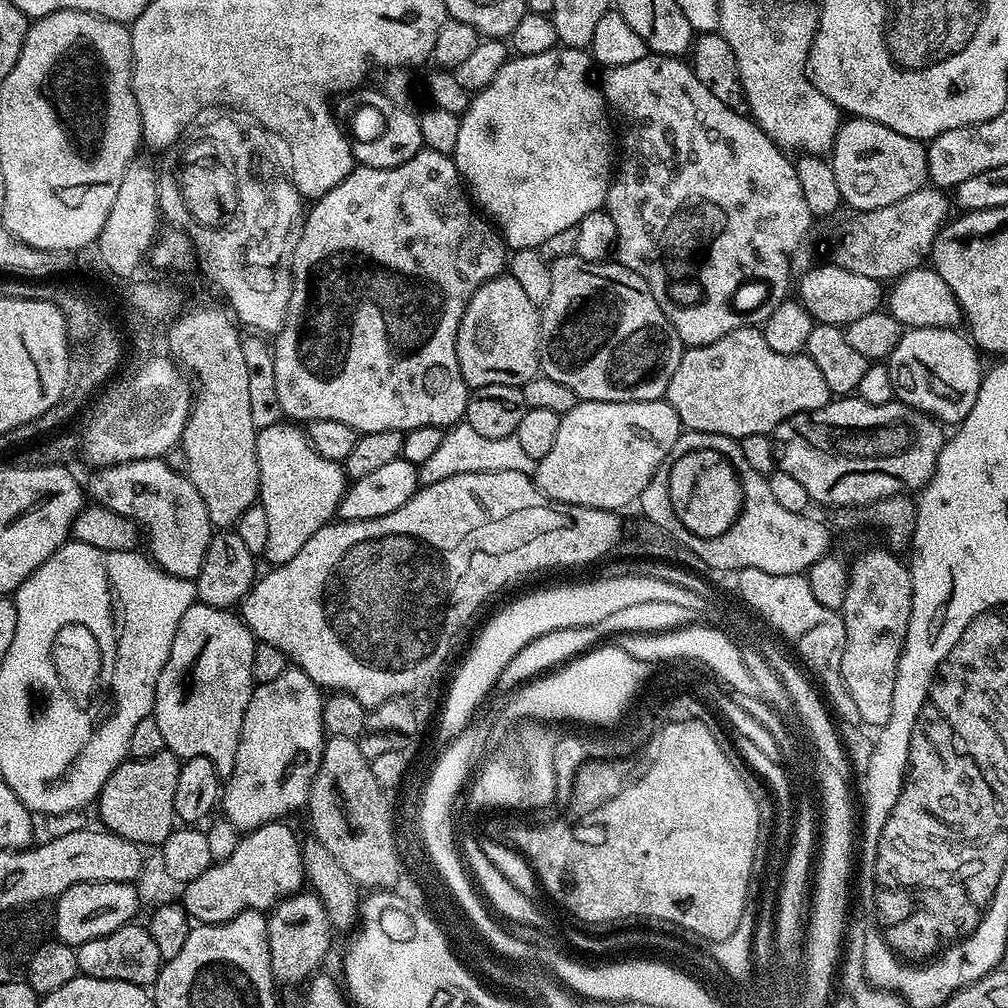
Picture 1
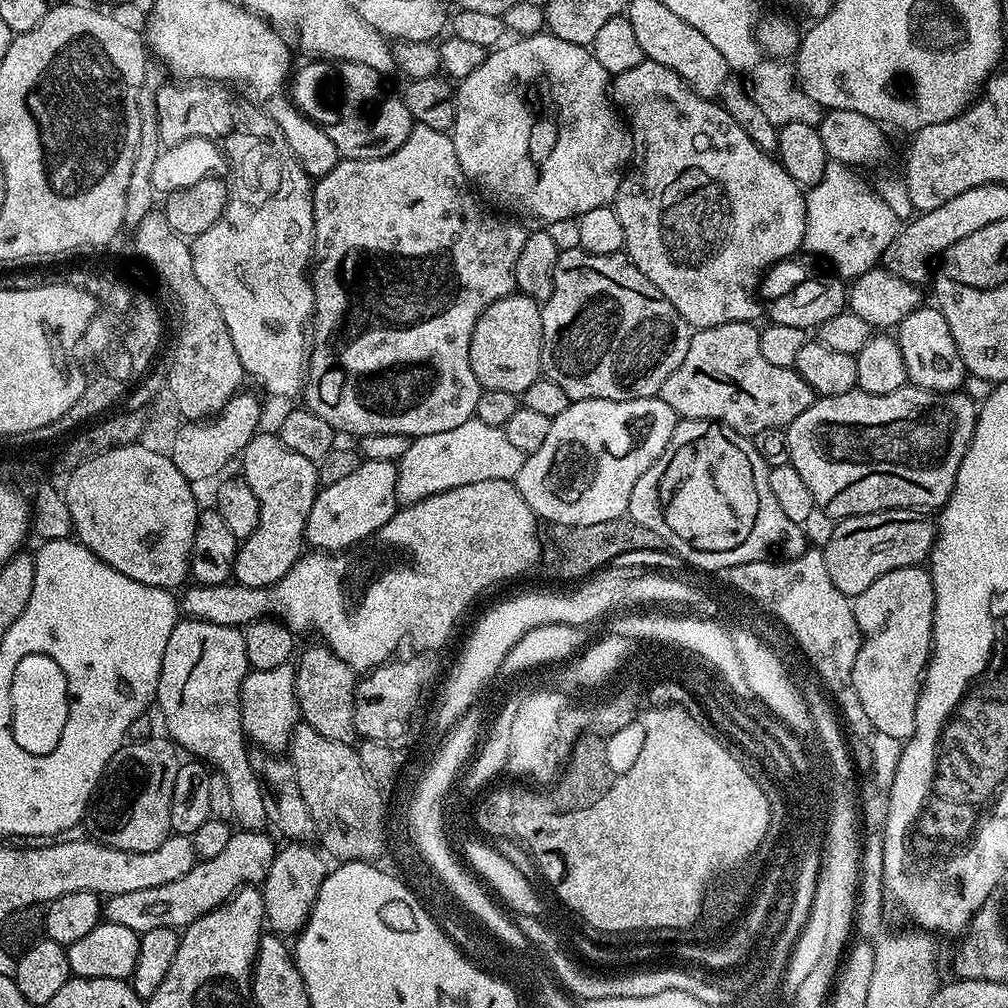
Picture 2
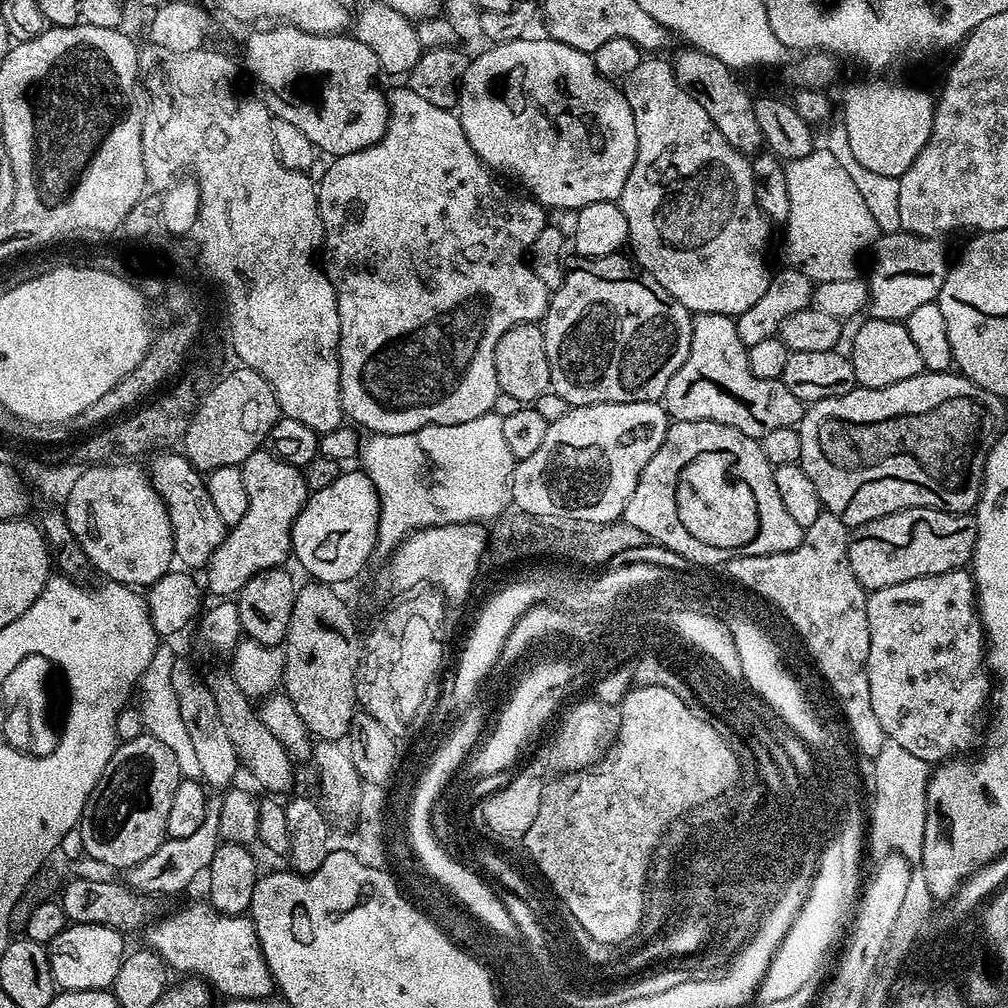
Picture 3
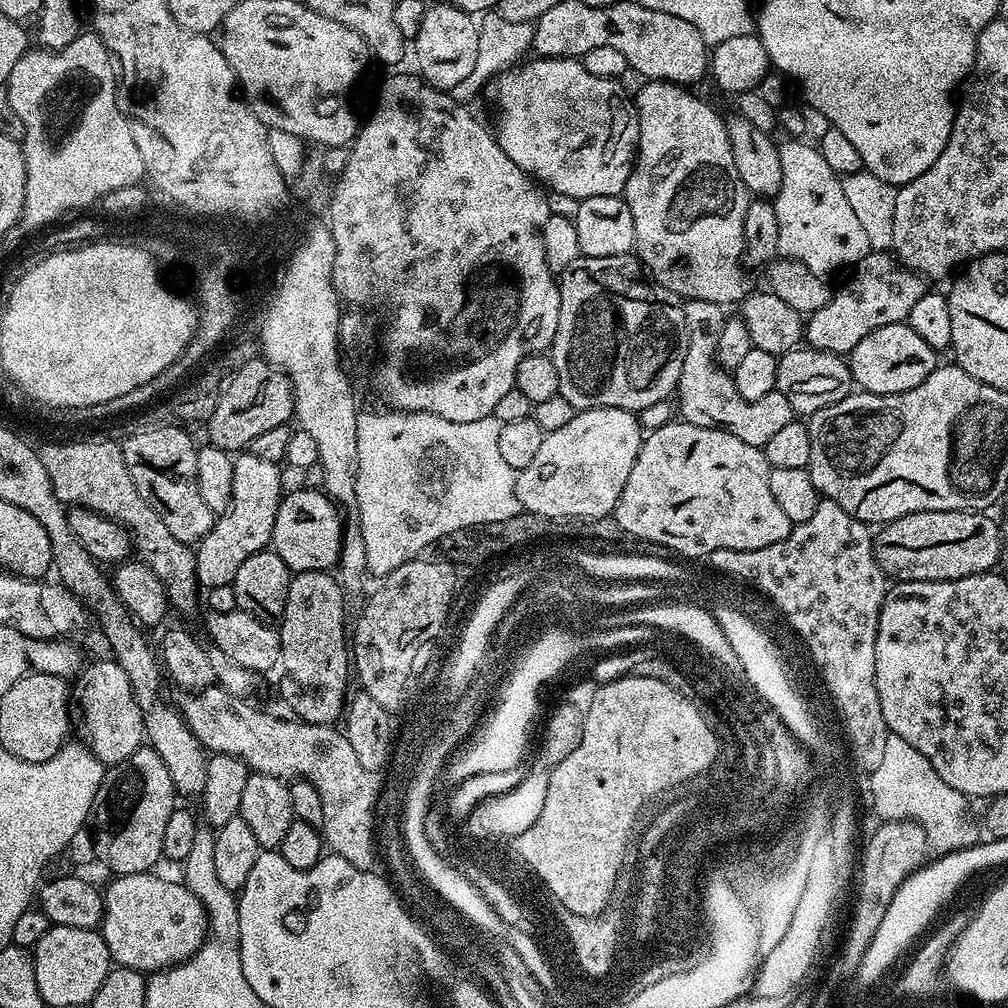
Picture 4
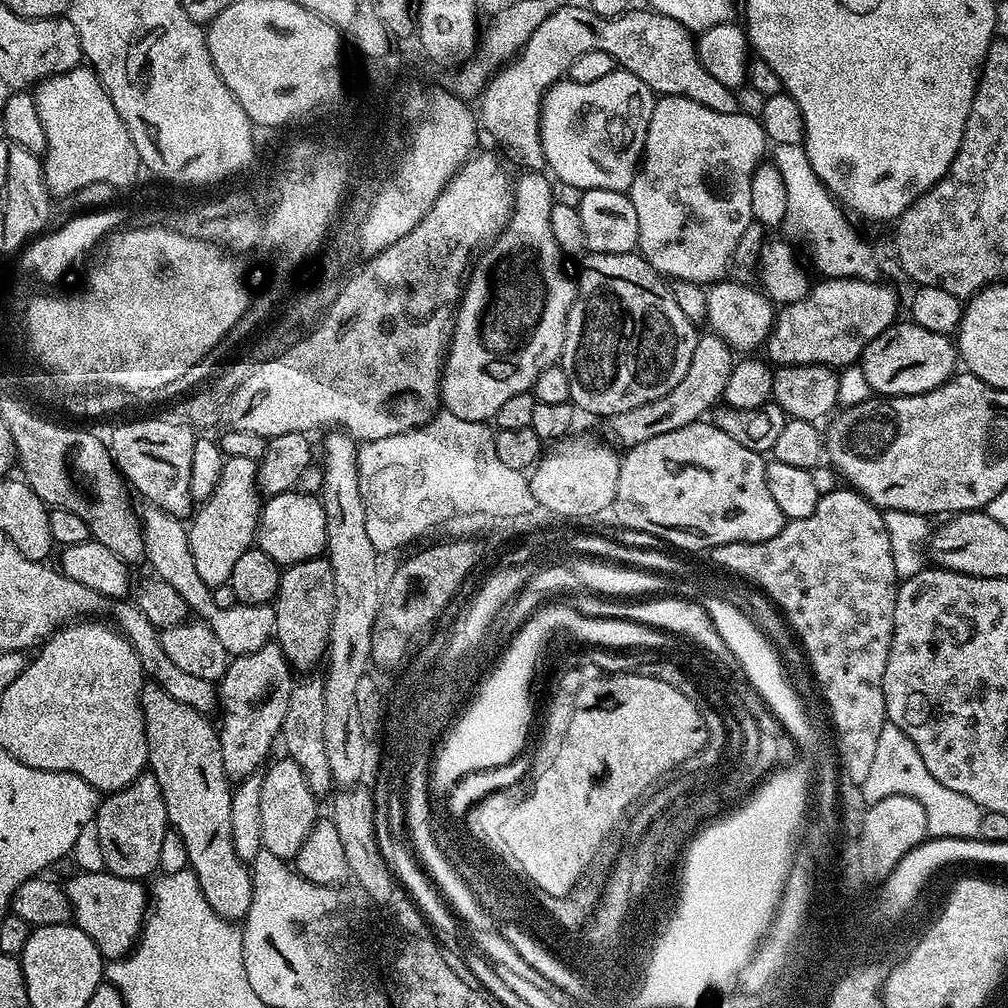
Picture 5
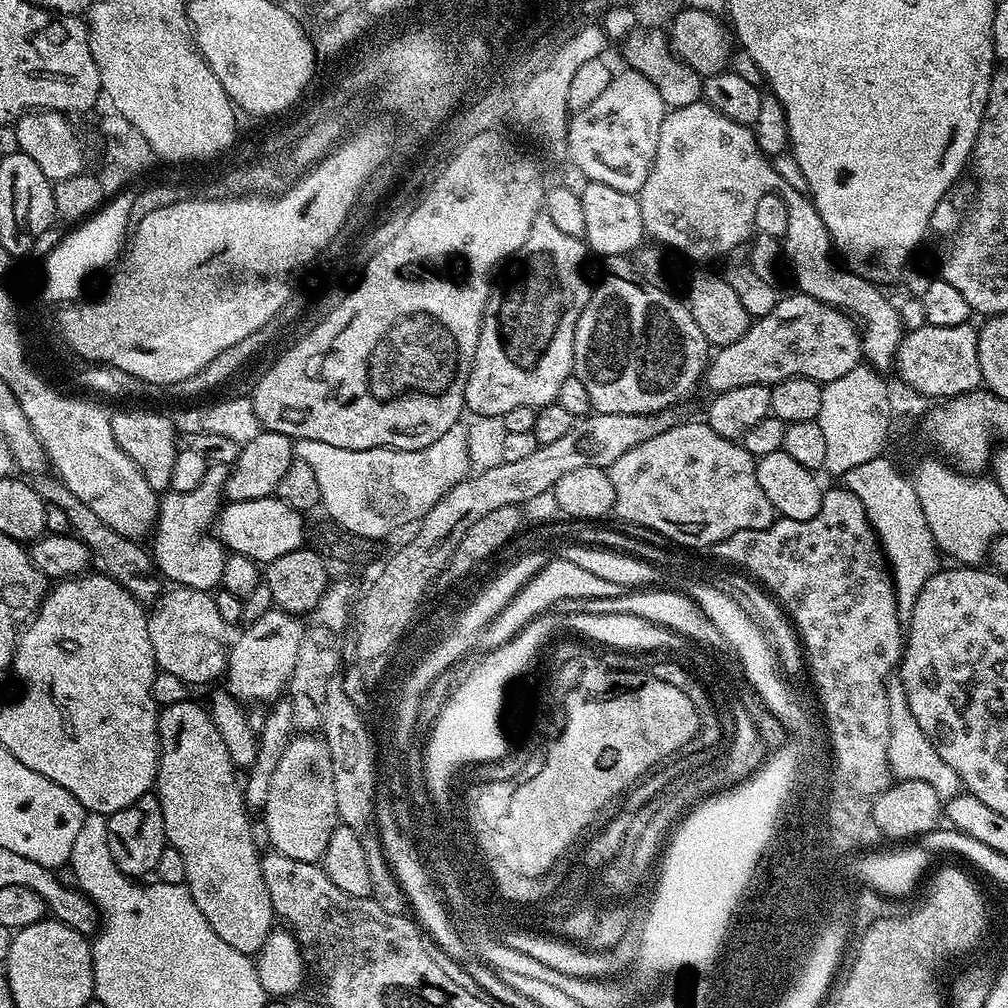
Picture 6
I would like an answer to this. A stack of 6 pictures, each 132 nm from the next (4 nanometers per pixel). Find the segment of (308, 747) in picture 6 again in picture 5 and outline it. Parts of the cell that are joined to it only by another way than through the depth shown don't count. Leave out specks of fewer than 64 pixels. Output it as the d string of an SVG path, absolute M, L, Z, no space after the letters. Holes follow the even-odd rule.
M283 758L269 772L263 773L262 782L262 838L263 851L274 854L279 860L291 861L306 842L318 822L318 797L312 793L304 771L291 758Z

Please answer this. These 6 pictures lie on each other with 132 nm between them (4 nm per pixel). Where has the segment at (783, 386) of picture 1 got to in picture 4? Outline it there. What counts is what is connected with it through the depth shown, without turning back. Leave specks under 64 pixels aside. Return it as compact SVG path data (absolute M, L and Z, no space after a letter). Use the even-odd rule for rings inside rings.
M684 300L683 305L688 331L686 362L682 362L682 374L678 385L678 412L679 415L680 412L684 415L681 416L683 423L703 428L717 428L734 434L734 438L742 438L742 442L750 446L763 448L781 426L786 426L786 422L794 419L790 402L786 402L786 398L782 398L778 391L757 400L742 398L742 394L738 394L734 386L731 375L716 361L718 334L722 334L722 326L726 319L725 305L701 300Z

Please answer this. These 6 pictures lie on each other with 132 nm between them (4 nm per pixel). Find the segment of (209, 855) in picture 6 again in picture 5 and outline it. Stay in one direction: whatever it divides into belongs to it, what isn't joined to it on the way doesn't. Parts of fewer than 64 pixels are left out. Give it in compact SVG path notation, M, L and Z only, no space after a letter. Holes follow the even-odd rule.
M151 682L145 683L140 701L148 734L150 772L158 778L158 786L162 786L162 798L166 802L169 825L182 838L182 842L186 842L190 870L198 878L204 897L218 915L233 922L243 921L251 908L253 873L234 850L234 838L230 830L234 788L222 762L222 746L217 725L212 725L208 721L211 719L205 713L194 710L194 706L188 706L186 702L178 702L178 698L170 698L166 690Z

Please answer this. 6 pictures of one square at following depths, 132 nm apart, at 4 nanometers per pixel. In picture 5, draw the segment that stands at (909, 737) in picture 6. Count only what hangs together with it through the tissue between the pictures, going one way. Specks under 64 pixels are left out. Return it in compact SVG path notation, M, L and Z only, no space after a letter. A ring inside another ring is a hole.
M885 722L882 726L882 734L878 737L878 747L874 753L874 763L870 766L870 775L860 786L867 805L877 804L882 802L882 798L891 796L909 796L922 802L922 806L926 810L929 837L945 836L955 840L970 840L980 836L984 812L974 802L970 802L970 798L966 798L966 794L957 794L955 790L942 786L942 782L938 782L938 778L934 778L934 774L930 774L930 770L926 770L926 762L922 762L922 754L918 754L918 746L914 746L914 742L910 742L908 735L891 722Z

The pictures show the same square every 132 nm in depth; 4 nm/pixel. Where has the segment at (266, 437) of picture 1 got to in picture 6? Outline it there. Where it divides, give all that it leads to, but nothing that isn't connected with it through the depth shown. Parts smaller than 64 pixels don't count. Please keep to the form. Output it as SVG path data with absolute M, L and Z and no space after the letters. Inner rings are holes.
M209 463L206 470L206 478L198 482L198 486L189 492L165 491L159 497L160 515L156 518L154 535L151 537L150 551L153 560L156 561L156 570L165 581L173 580L171 583L176 586L212 592L221 587L220 579L222 570L226 566L226 549L215 535L203 536L208 527L213 527L214 521L220 515L220 509L225 503L225 488L229 478L230 468L227 464Z

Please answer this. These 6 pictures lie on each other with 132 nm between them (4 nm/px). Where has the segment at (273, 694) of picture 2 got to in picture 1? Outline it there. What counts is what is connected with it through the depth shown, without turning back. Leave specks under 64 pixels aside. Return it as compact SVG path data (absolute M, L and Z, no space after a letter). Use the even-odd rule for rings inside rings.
M295 666L288 667L279 678L274 678L274 682L256 684L253 687L252 697L246 706L246 714L242 718L234 770L222 788L223 819L231 822L241 833L252 832L263 824L288 818L291 812L296 812L299 808L301 811L307 805L312 780L323 758L326 741L322 722L323 709L324 696L320 685L315 684L305 672Z

